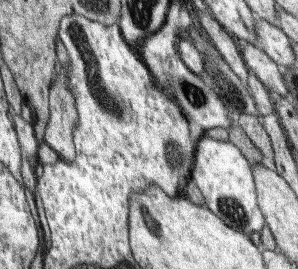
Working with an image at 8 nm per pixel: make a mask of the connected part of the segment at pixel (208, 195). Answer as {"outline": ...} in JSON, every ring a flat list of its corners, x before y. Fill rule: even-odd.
{"outline":[[204,135,198,144,198,153,191,174,191,179,202,192,206,207,223,218,227,226,233,226,247,236,262,231,266,219,260,211,252,166,236,145,230,141,211,139]]}

